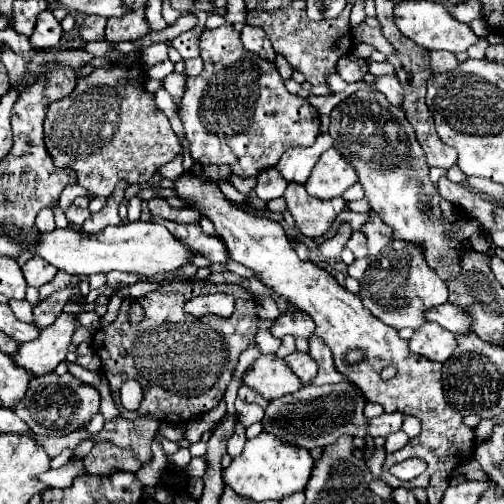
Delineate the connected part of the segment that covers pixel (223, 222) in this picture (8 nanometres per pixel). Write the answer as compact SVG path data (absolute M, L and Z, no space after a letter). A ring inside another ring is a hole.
M184 174L176 180L176 194L192 204L200 214L208 216L214 226L216 234L228 246L230 258L248 266L256 272L266 286L274 292L286 296L294 306L310 314L316 322L316 336L320 336L334 354L334 366L342 372L350 382L358 384L368 402L378 402L384 406L386 412L402 412L414 414L422 422L420 436L412 438L402 450L390 454L384 464L382 480L392 488L424 488L430 482L430 476L438 470L454 470L458 466L456 458L470 458L474 454L474 430L464 424L464 418L446 404L442 392L442 368L438 362L424 360L408 350L408 340L400 340L398 332L386 324L382 324L376 316L372 316L364 306L362 300L342 288L326 270L318 268L312 262L300 262L290 240L284 234L284 228L268 218L254 216L242 208L236 208L232 202L224 198L220 188L210 182L202 182L192 174ZM350 350L364 350L360 360L352 360L348 354ZM386 366L396 368L396 376L392 380L382 380L380 372ZM408 458L422 458L428 462L424 474L410 482L402 482L390 474L390 466Z

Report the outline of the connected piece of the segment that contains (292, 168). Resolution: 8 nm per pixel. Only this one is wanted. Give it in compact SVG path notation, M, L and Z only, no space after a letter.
M320 134L310 148L288 148L274 168L280 172L280 176L286 182L304 184L314 164L318 162L318 156L322 156L322 152L326 152L331 147L330 134Z

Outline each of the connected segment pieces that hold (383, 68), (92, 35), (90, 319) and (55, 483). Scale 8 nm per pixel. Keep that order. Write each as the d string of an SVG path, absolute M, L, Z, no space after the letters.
M370 62L370 64L368 64L368 68L370 68L370 72L372 72L374 76L386 76L386 74L396 76L394 66L392 66L390 62Z
M88 16L80 28L80 36L84 40L96 40L96 38L104 38L104 26L106 20L102 16Z
M82 312L78 314L78 322L86 328L92 328L92 330L98 330L100 328L100 316L96 312Z
M72 460L72 462L64 464L62 468L58 468L58 470L48 470L48 472L44 472L44 474L38 474L36 478L38 478L40 482L44 482L48 488L68 488L68 486L72 484L74 476L80 476L82 472L86 474L82 460Z

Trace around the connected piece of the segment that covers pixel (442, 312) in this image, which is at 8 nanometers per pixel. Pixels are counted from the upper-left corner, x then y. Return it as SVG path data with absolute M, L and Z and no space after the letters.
M450 302L436 306L434 310L428 310L428 320L438 322L440 326L444 326L446 330L454 332L454 334L468 334L470 330L470 312L462 306L454 306Z

